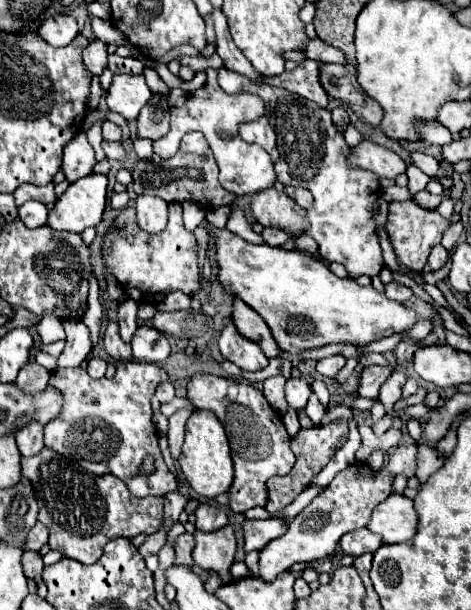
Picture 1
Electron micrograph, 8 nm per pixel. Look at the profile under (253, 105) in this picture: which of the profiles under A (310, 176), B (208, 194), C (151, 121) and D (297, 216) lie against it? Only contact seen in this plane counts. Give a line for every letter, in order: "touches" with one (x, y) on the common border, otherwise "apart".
A: touches (240, 92)
B: touches (212, 153)
C: touches (168, 128)
D: touches (263, 189)

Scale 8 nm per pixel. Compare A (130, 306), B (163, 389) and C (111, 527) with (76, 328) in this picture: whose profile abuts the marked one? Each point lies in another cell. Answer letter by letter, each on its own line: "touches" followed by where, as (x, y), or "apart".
A: apart
B: apart
C: apart

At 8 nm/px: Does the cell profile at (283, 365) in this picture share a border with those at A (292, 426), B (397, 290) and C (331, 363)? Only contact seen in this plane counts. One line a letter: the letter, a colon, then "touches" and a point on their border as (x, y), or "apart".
A: apart
B: apart
C: apart

